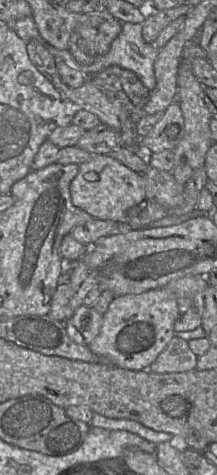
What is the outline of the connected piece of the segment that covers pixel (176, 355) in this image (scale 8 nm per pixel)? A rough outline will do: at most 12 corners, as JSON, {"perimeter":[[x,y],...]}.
{"perimeter":[[175,335],[147,370],[180,373],[196,369],[198,357]]}

